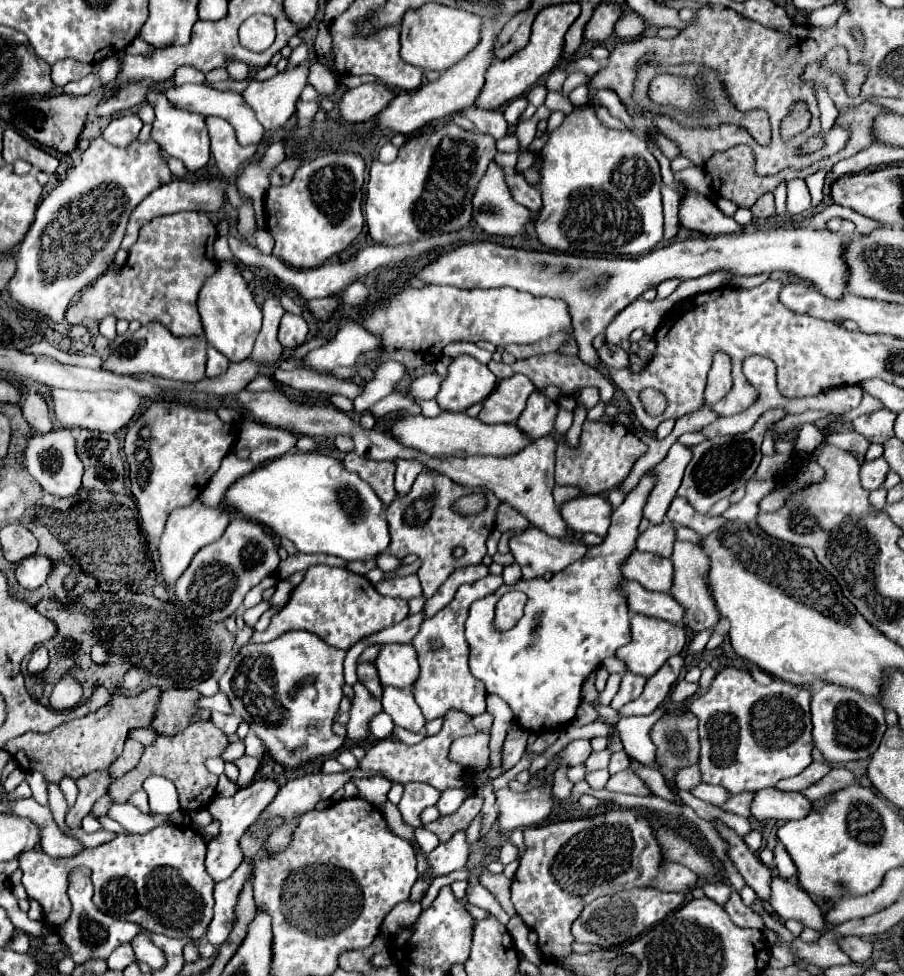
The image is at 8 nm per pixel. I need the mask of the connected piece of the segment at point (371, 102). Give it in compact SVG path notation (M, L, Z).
M366 83L348 89L340 101L340 113L348 123L362 123L378 115L394 99L394 93L382 83Z

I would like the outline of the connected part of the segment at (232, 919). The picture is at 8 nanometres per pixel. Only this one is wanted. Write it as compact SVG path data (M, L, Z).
M244 859L232 877L214 887L214 919L206 933L206 939L210 939L214 947L220 947L228 939L236 923L236 897L240 895L244 883L254 877L254 863L256 861Z

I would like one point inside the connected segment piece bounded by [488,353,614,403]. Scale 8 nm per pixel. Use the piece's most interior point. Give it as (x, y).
(569, 373)

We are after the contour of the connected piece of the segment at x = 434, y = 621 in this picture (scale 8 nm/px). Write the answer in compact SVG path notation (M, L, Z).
M486 575L484 579L478 579L476 583L460 587L456 597L434 617L426 619L420 625L420 631L412 639L412 645L418 653L420 663L420 679L410 689L416 697L416 703L420 705L426 721L432 721L436 717L444 717L450 709L460 709L470 715L480 715L486 711L486 689L484 685L470 673L468 667L468 643L464 637L464 621L468 615L468 607L488 593L494 593L502 585L500 575Z

